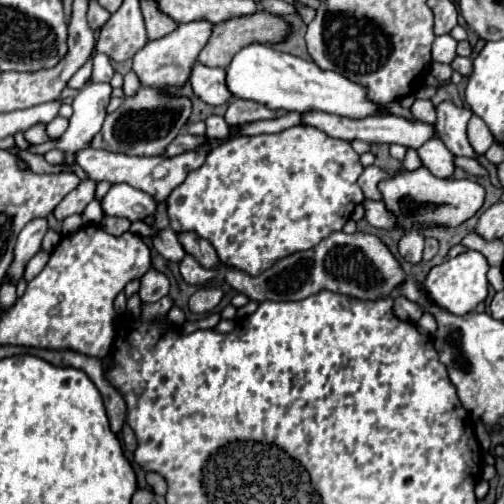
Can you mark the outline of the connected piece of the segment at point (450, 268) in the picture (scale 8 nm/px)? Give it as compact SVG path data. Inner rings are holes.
M469 250L461 256L455 256L455 258L441 262L439 266L433 266L429 270L425 282L421 284L421 290L439 308L443 308L451 314L463 316L463 314L475 310L475 306L487 298L487 276L485 276L487 270L489 270L489 264L487 264L485 256L481 252Z

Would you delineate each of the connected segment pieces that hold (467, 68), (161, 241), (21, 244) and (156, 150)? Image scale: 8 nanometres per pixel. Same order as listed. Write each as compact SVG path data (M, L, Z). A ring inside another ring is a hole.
M457 56L453 62L451 62L451 68L457 70L461 76L471 76L473 74L473 60L471 58L461 58Z
M165 228L159 236L155 236L153 238L153 246L165 260L171 260L171 262L179 264L185 258L183 246L181 246L177 234L171 228Z
M45 218L33 220L21 230L15 244L15 250L13 250L13 262L5 274L5 278L11 280L11 284L17 284L21 280L27 262L41 249L45 232L47 232L47 220Z
M141 88L135 96L125 98L123 106L119 106L113 114L107 114L105 124L91 142L91 146L119 154L157 156L163 154L163 148L181 132L189 116L191 116L189 98L169 98L163 96L157 88Z

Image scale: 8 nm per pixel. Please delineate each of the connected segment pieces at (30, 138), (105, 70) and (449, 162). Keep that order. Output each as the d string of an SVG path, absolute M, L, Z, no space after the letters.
M39 122L39 124L31 126L31 128L27 128L27 130L23 132L23 136L25 136L25 140L27 140L29 144L41 144L41 142L47 142L47 140L49 140L43 122Z
M95 54L93 58L93 74L91 80L93 82L109 82L113 78L113 66L111 60L103 54Z
M431 138L417 152L419 152L419 158L423 160L423 166L433 176L451 178L455 174L455 156L439 138Z

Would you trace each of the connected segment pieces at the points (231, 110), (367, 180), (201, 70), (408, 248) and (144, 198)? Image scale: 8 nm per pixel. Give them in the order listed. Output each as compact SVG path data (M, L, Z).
M233 100L231 104L229 104L229 108L227 108L227 112L225 112L225 122L231 126L231 124L247 124L247 122L255 122L255 120L265 120L265 118L279 118L281 114L285 114L285 112L281 112L281 110L269 110L267 106L263 106L263 104L257 104L257 102L251 102L251 100Z
M377 166L365 168L363 174L359 176L359 186L361 186L365 198L367 198L367 200L381 200L383 196L381 196L381 192L379 192L377 184L383 182L383 180L389 180L389 178L391 178L391 176L389 176L385 170L377 168Z
M195 64L195 68L191 70L191 86L193 92L207 104L211 106L219 106L225 104L233 98L233 94L227 88L227 72L225 68L207 68L203 64Z
M409 228L409 230L405 230L403 238L399 240L399 254L405 260L409 260L411 264L417 264L417 262L421 262L423 242L425 242L425 236L417 228Z
M113 184L103 198L101 208L107 216L119 216L135 222L153 218L157 212L157 202L147 192L131 188L129 184Z

